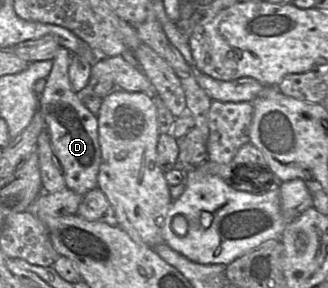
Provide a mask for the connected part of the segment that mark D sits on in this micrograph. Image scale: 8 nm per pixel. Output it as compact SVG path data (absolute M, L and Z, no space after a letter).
M60 46L52 60L52 69L45 78L45 88L38 96L38 110L43 116L52 152L62 169L66 187L84 196L98 186L98 172L101 163L98 119L83 104L82 99L71 86L68 75L70 60L71 52Z

